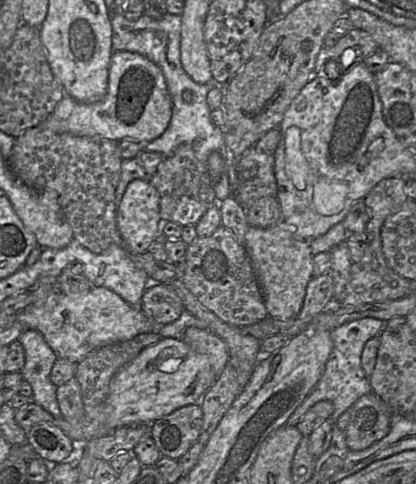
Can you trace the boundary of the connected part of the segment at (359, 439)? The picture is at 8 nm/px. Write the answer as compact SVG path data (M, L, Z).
M374 392L360 397L351 406L350 423L345 429L347 446L360 451L381 440L390 431L393 412Z

